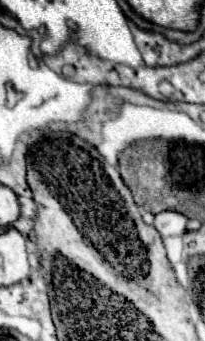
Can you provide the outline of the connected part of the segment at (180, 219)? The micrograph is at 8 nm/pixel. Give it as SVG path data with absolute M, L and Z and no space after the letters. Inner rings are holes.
M163 211L163 213L157 213L157 215L155 215L153 227L159 231L159 235L161 235L163 239L167 239L167 237L171 237L171 235L183 233L187 221L189 221L189 219L183 217L181 213L175 213L175 211Z

